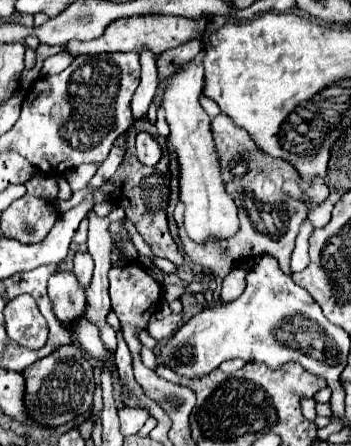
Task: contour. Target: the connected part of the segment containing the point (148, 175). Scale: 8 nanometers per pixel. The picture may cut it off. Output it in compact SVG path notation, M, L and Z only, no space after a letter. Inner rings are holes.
M137 127L131 128L125 137L125 155L123 161L119 165L119 169L115 171L115 175L109 179L113 183L113 191L109 195L111 205L123 207L125 217L129 217L137 231L143 235L143 239L147 241L147 245L151 247L151 251L157 257L165 257L169 261L173 261L175 265L183 265L183 255L177 249L171 233L169 233L169 225L167 225L167 207L169 207L169 195L171 195L171 171L169 171L169 149L163 149L163 157L157 165L147 167L141 165L137 155L135 155L135 135L139 133Z

